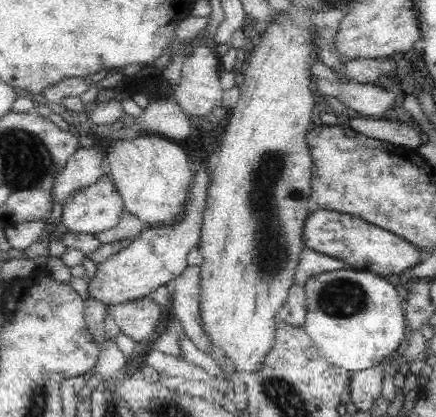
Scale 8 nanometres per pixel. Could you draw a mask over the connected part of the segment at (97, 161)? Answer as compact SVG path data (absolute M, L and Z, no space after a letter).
M80 146L52 182L52 203L64 204L73 192L94 184L104 174L106 172L102 153L93 147Z

